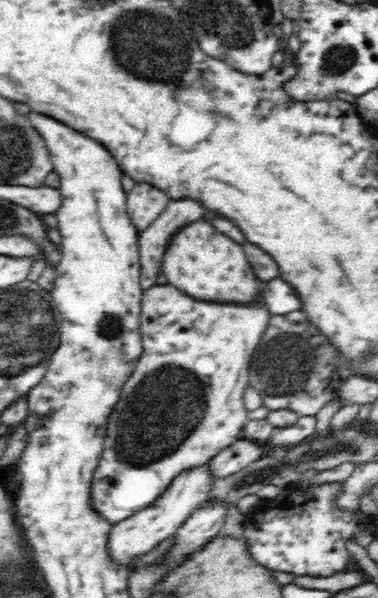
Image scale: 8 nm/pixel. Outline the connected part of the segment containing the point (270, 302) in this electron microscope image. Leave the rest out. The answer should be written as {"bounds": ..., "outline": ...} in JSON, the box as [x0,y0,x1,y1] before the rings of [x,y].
{"bounds":[262,279,302,315],"outline":[[[272,279],[262,285],[262,299],[265,309],[274,315],[286,315],[291,311],[302,310],[302,303],[296,291],[284,279]]]}

